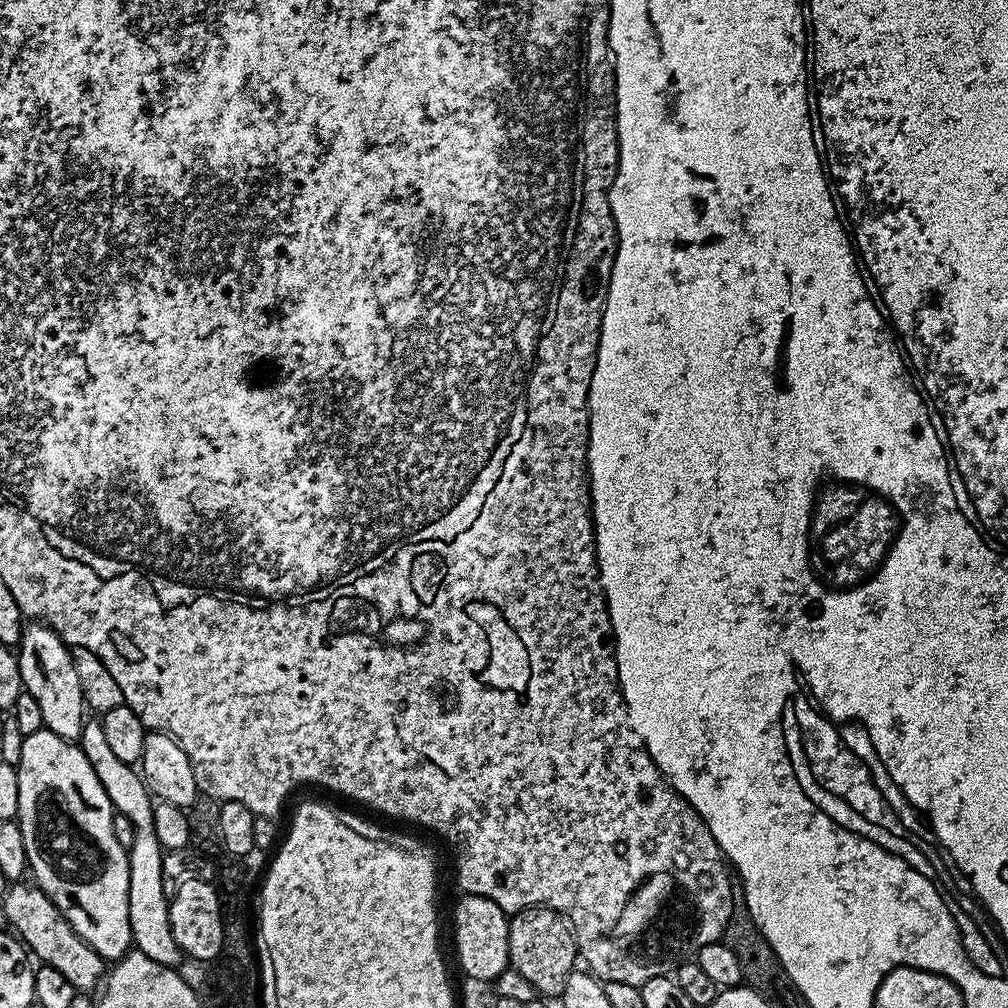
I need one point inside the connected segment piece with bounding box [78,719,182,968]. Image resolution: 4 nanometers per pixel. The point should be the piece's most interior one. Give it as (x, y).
(148, 901)

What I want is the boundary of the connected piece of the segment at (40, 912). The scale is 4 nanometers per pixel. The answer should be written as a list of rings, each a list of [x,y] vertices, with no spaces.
[[[16,882],[4,896],[2,910],[8,919],[8,925],[14,929],[25,948],[40,964],[54,966],[61,974],[70,978],[70,983],[75,986],[77,993],[95,993],[101,987],[106,976],[106,962],[84,939],[66,922],[66,918],[50,902],[50,898],[31,883]]]

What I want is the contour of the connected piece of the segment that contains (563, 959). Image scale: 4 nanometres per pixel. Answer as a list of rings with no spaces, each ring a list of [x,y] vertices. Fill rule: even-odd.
[[[525,908],[508,921],[510,954],[508,963],[526,982],[536,987],[541,997],[559,997],[564,991],[569,974],[578,964],[576,938],[569,921],[552,908]]]

